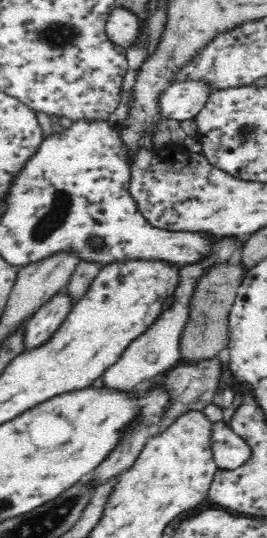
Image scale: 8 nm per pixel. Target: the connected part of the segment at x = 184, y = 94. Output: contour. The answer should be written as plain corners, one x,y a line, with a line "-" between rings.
202,79
175,82
162,93
160,110
167,120
193,120
215,90
217,89

